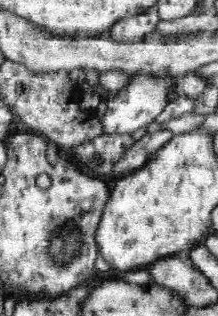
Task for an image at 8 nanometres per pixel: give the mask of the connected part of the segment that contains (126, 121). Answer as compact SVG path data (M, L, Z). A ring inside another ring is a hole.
M141 73L129 76L130 81L112 98L108 100L107 111L101 118L101 132L105 135L133 134L139 129L145 129L154 122L158 114L167 105L167 88L169 77L155 77Z

